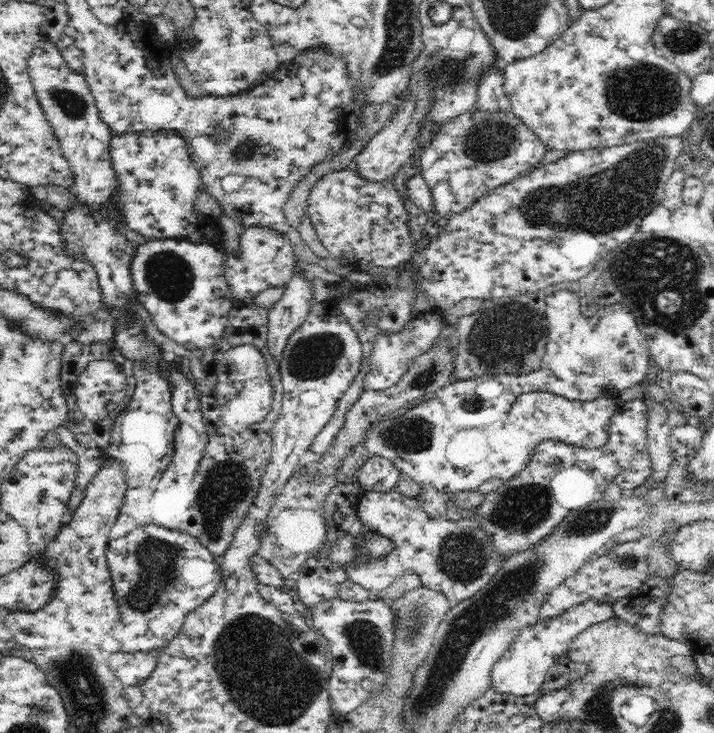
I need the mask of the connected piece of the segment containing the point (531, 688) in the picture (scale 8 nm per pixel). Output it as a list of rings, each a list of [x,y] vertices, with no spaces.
[[[572,607],[550,620],[540,618],[534,624],[522,628],[512,640],[507,654],[493,666],[493,685],[500,692],[514,696],[530,696],[538,692],[546,684],[547,674],[556,657],[564,653],[564,650],[569,650],[568,642],[584,630],[587,630],[586,618],[572,618]]]

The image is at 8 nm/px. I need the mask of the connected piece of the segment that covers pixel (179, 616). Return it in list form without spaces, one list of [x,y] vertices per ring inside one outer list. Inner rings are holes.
[[[152,524],[132,531],[126,537],[126,541],[127,544],[123,550],[107,547],[105,552],[111,581],[120,603],[121,616],[112,634],[93,642],[100,655],[116,651],[145,652],[164,647],[178,635],[190,612],[199,608],[217,592],[224,576],[218,558],[191,534]]]

